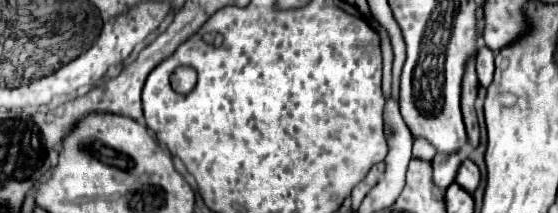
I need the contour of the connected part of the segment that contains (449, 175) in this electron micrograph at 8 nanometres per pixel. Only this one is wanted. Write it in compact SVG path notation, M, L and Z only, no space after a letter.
M451 152L451 154L435 154L433 158L433 180L439 184L443 190L455 180L457 170L461 166L461 152Z

